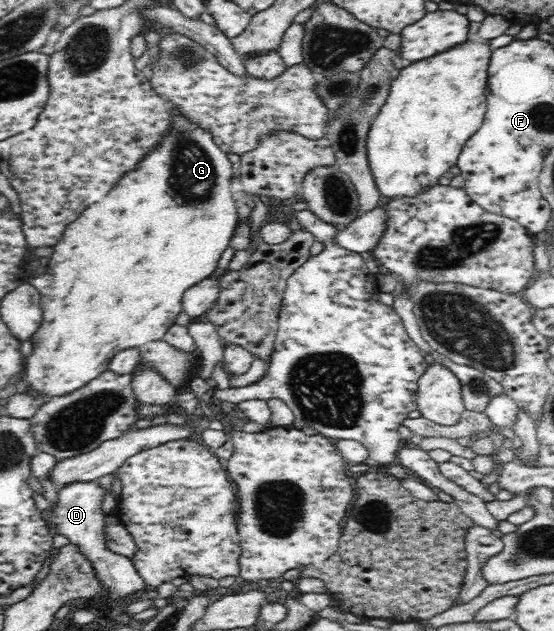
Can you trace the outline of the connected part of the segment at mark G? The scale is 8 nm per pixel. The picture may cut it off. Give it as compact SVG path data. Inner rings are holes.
M170 106L170 117L172 117L172 128L164 136L164 140L154 150L148 152L147 156L141 161L140 168L136 172L131 171L124 174L118 180L118 186L112 188L110 196L104 196L100 202L90 204L78 216L78 220L68 224L62 238L53 246L54 253L50 257L46 272L28 279L30 285L34 285L36 289L40 290L44 320L42 320L40 328L36 330L36 334L32 336L34 350L32 350L30 356L25 357L22 375L17 379L22 384L26 384L26 391L36 390L39 394L51 398L66 396L66 394L86 386L90 380L94 380L98 375L108 371L110 360L118 352L131 348L138 349L150 341L162 340L168 328L176 322L176 316L183 311L184 291L209 276L219 274L217 262L220 260L224 249L230 245L230 240L238 222L236 204L232 200L235 196L236 187L234 178L237 178L237 176L233 172L227 154L214 144L212 135L207 130L200 128L191 120L187 120L173 106Z

